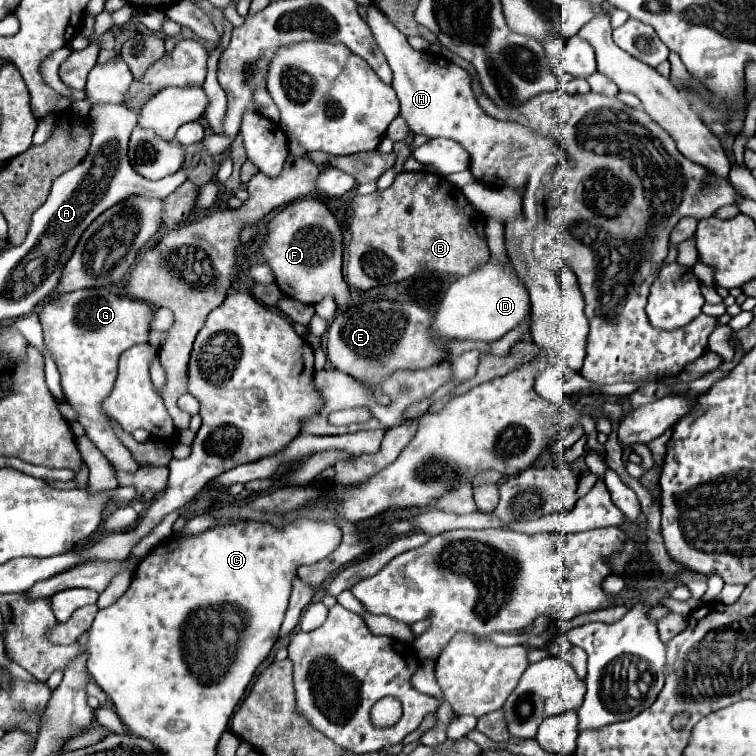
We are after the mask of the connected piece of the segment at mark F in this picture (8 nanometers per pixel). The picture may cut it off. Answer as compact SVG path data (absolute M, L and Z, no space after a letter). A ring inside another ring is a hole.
M304 198L304 200L296 200L288 206L284 206L272 218L270 232L266 234L266 240L262 242L262 256L274 270L276 284L282 290L282 294L286 294L302 304L318 304L326 296L332 296L336 306L344 308L350 298L350 290L342 278L342 240L344 240L344 236L342 236L338 218L328 210L328 206L316 198Z

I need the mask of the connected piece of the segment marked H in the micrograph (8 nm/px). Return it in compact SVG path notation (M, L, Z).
M374 6L368 8L368 26L392 68L392 88L398 94L400 114L406 118L410 130L428 138L440 136L462 144L470 154L470 172L478 182L522 188L532 176L542 176L556 168L560 160L566 160L564 150L550 136L516 122L496 122L494 118L488 118L472 94L470 74L466 70L440 54L414 50L406 36L396 30L384 14L380 16L380 10L374 10Z

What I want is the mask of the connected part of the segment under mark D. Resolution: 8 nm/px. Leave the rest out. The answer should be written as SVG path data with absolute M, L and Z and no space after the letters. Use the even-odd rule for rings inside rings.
M492 218L486 220L486 236L488 246L492 250L490 260L484 266L452 282L440 302L432 326L434 332L442 338L494 342L528 318L530 312L528 286L524 284L524 280L520 280L516 270L508 266L508 258L504 246L498 244L498 228Z

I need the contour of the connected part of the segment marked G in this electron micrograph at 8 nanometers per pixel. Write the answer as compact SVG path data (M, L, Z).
M86 288L46 302L38 316L44 328L44 344L50 348L62 376L64 396L78 412L78 422L84 426L86 436L114 466L128 472L138 470L138 464L134 462L128 448L122 446L122 442L112 432L108 416L102 414L100 402L114 386L118 356L134 344L148 342L152 308L146 302L118 296L106 288Z

